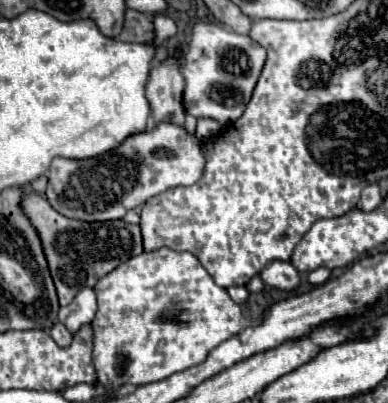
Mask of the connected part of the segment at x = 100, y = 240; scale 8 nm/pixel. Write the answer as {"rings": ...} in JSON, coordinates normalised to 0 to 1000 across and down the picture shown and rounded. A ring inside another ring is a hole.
{"rings":[[[64,481],[49,511],[106,591],[111,625],[126,650],[126,675],[142,700],[157,759],[173,759],[209,715],[245,710],[250,695],[286,675],[296,660],[369,625],[363,571],[353,556],[322,556],[317,546],[209,551],[168,541],[162,531],[137,521],[131,506],[101,481]]]}

